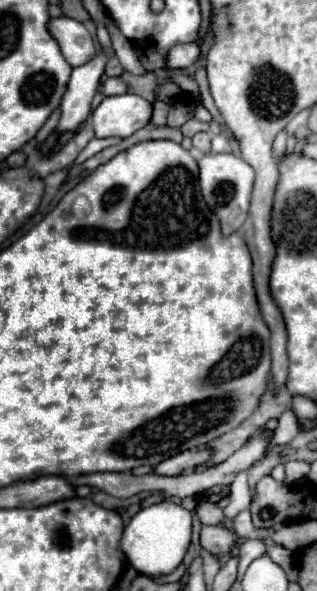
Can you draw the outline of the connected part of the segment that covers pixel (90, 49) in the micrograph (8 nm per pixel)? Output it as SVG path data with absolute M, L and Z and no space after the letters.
M58 16L48 22L48 30L70 66L82 66L94 56L94 42L82 22Z

